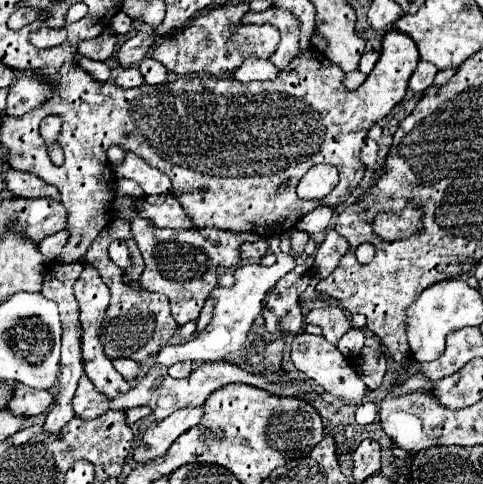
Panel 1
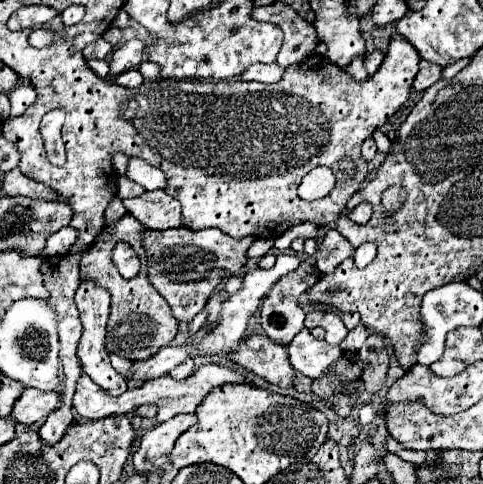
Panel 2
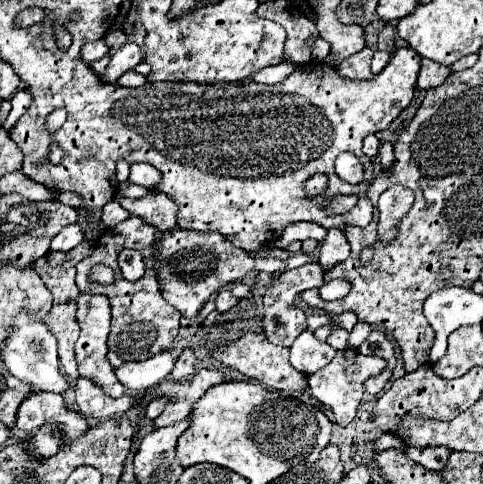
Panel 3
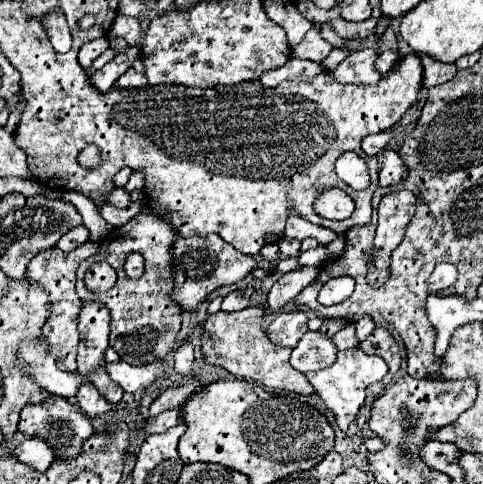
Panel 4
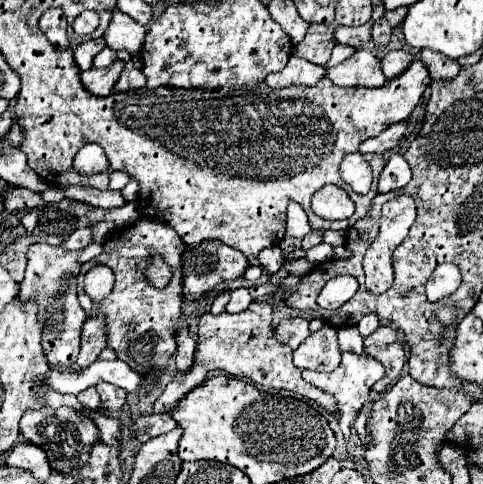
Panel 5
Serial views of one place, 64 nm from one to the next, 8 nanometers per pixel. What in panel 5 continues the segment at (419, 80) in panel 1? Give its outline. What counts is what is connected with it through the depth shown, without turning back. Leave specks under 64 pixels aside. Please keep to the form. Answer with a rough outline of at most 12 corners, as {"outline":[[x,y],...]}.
{"outline":[[422,50],[430,80],[452,80],[460,72],[456,60]]}

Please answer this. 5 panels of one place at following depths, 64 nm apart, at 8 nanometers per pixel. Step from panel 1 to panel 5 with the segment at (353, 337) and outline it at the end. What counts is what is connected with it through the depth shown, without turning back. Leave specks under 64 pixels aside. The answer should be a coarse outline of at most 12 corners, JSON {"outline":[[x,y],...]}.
{"outline":[[374,314],[364,316],[358,322],[360,336],[370,336],[380,326]]}

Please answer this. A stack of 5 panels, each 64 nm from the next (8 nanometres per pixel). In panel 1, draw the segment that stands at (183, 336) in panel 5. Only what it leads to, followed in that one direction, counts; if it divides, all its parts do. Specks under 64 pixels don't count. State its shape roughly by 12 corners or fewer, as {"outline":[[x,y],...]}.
{"outline":[[180,362],[168,368],[172,378],[186,378],[192,372],[192,362]]}

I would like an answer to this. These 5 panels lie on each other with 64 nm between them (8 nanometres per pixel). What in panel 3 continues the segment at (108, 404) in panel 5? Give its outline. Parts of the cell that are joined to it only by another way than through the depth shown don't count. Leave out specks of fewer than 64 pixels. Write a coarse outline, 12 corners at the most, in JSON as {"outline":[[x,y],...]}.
{"outline":[[82,292],[78,372],[108,396],[124,386],[108,364],[110,302]]}

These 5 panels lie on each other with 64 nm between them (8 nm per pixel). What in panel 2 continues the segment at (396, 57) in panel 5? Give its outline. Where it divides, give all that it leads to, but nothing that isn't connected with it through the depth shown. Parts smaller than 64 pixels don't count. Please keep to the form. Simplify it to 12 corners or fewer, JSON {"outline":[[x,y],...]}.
{"outline":[[374,50],[364,58],[370,76],[378,70],[384,54]]}

